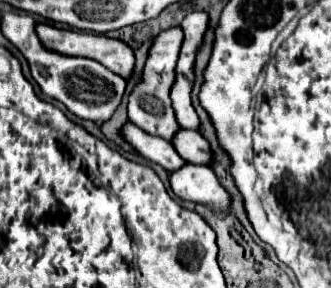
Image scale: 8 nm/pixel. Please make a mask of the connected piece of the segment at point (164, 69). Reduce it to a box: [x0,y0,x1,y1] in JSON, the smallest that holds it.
[128,28,184,141]

